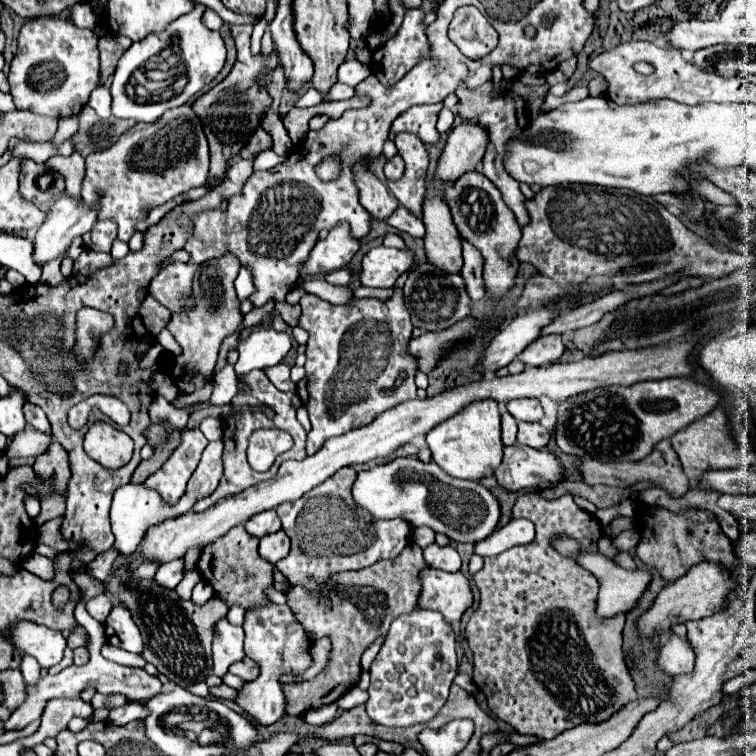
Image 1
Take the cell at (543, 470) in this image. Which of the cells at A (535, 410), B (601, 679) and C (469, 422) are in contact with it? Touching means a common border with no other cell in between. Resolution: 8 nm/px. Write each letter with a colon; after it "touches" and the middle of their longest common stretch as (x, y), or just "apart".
A: apart
B: touches (527, 490)
C: touches (501, 461)

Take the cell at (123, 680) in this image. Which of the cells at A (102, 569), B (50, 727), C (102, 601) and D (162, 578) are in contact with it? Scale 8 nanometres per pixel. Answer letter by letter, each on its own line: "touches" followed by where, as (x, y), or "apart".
A: touches (95, 578)
B: touches (56, 698)
C: touches (87, 609)
D: apart

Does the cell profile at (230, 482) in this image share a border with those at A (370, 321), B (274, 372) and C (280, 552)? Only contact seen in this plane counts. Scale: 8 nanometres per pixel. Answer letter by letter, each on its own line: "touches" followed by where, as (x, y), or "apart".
A: touches (305, 443)
B: touches (273, 384)
C: apart

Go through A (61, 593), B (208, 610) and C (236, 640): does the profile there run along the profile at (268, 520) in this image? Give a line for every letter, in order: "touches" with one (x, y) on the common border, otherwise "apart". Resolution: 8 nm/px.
A: apart
B: apart
C: apart

